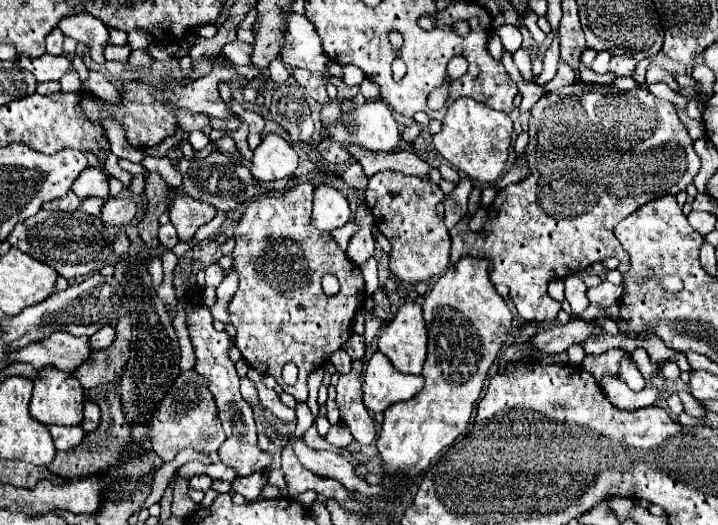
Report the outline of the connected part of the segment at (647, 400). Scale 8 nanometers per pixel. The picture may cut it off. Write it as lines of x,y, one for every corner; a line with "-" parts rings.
613,374
601,376
601,386
605,388
609,402
613,402
613,406
623,408
623,410
639,410
639,408
651,406
651,404
655,404
655,400
661,394
661,390
655,386
645,386
641,392
633,392
625,384
625,380
621,380
619,376
613,376

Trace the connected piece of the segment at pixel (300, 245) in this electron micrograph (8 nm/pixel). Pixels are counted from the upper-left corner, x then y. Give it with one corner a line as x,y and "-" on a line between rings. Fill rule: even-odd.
299,184
299,186
287,190
287,192
281,194
281,196
269,196
269,194
265,194
265,196
259,196
259,200
251,200
251,202
247,204
247,208
245,208
245,212
243,212
243,216
241,216
241,220
239,220
239,224
237,224
237,228
235,228
235,240
237,240
237,246
235,246
235,270
239,272
239,290
235,292
233,300
229,302
229,318
231,318
231,324
233,324
235,330
237,330
237,334
235,334
235,346
239,348
239,352
241,352
243,358
247,360
247,364
249,364
253,370
261,372
261,374
273,376
273,378
277,380
277,384
279,384
287,394
291,394
297,402
305,402
307,396
309,396
309,390
307,390
307,378
309,378
309,374
311,374
313,370
321,368
321,366
331,358
331,354
337,352
337,350
341,350
343,344
349,340
349,336
351,336
351,320
355,318
357,310
361,308
361,304
363,304
363,294
365,294
365,284
363,284
361,270
359,270
353,262
349,262
349,258
339,250
339,246
335,244
335,240
333,240
327,232
321,232
321,230
317,230
317,228
311,226
311,202
313,202
313,192
315,192
315,188
313,188
311,184
-
323,274
335,274
335,276
339,278
341,292
339,292
337,296
333,296
333,298
327,298
327,296
325,296
325,292
323,292
323,288
321,288
321,278
323,278
-
287,362
293,362
293,364
299,368
299,378
297,378
297,384
295,384
295,386
287,386
287,384
283,382
283,378
281,378
281,370
283,370
283,366
285,366

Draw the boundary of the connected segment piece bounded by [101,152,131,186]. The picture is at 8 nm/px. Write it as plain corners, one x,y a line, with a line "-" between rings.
108,152
105,164
101,165
102,170
108,176
119,178
125,186
129,186
129,180
131,180
131,174
129,172
121,170
118,165
118,158
115,154

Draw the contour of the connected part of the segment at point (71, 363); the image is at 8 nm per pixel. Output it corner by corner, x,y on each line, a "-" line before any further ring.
57,332
49,336
49,340
41,340
41,344
29,344
21,352
9,354
15,362
29,362
33,368
41,368
41,364
53,364
55,368
73,374
79,366
87,364
93,356
87,336
69,336
67,332

